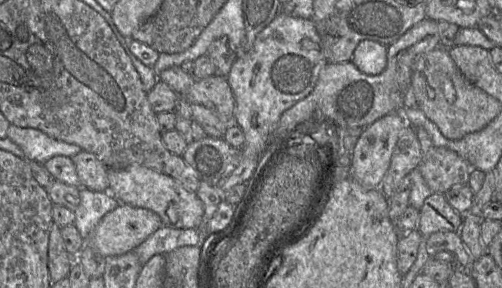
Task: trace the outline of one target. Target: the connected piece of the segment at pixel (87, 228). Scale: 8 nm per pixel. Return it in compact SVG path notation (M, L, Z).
M85 187L78 189L81 201L74 211L75 220L73 224L86 241L103 216L123 203L120 203L108 191L96 192Z

